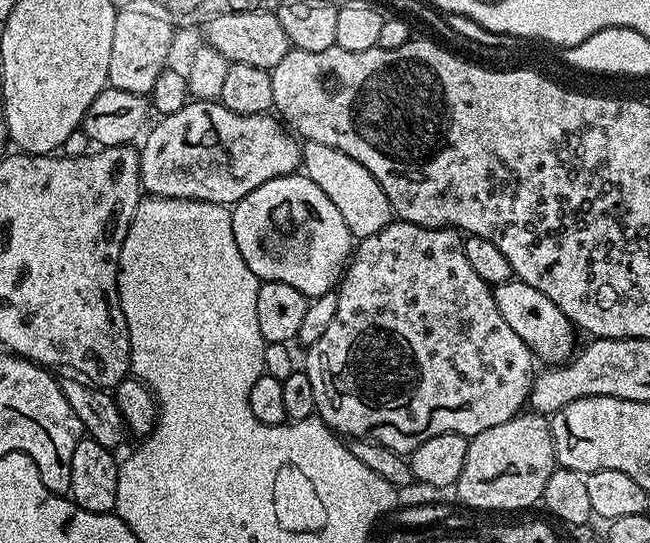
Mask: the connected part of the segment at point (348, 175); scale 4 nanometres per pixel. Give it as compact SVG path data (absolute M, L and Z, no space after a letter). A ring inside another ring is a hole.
M309 140L302 148L302 172L322 190L322 194L326 194L326 198L330 198L330 202L334 202L338 214L342 214L350 234L357 241L378 234L378 230L393 223L394 213L390 198L386 198L386 190L382 190L378 178L374 178L362 162L354 162L350 154L342 154L342 150L334 146L322 146L322 142Z

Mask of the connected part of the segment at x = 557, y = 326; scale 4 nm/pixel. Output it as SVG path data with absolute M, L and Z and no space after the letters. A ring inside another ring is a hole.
M510 279L492 288L494 302L498 302L498 311L501 312L502 318L506 318L506 323L510 325L510 330L526 342L533 357L537 361L541 360L541 365L555 366L557 364L567 364L577 351L576 336L578 329L575 324L542 294L542 290L534 290L534 286L526 286L526 282L518 279Z

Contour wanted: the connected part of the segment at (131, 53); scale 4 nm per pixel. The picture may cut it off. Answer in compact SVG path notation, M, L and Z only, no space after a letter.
M139 8L117 11L114 22L114 43L110 45L109 85L118 90L126 90L130 94L147 97L154 84L158 82L159 76L169 67L168 55L172 52L172 31L174 31L172 24L161 18L154 18L151 14L142 13Z

